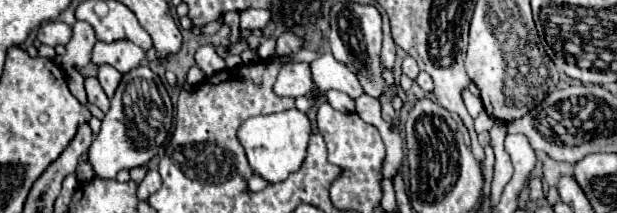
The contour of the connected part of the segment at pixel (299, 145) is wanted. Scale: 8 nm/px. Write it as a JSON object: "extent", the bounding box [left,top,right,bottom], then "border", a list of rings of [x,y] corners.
{"extent":[238,108,312,184],"border":[[[292,108],[286,112],[278,112],[278,114],[248,118],[238,128],[238,140],[246,152],[252,172],[262,176],[268,184],[278,184],[278,182],[284,182],[290,174],[300,170],[300,166],[306,158],[310,128],[312,126],[310,126],[308,116],[304,112]]]}

